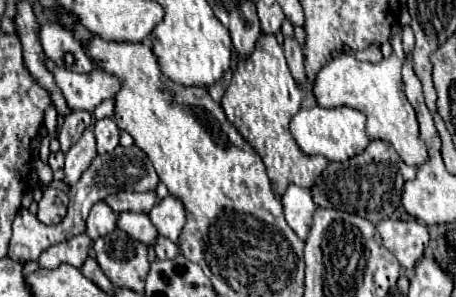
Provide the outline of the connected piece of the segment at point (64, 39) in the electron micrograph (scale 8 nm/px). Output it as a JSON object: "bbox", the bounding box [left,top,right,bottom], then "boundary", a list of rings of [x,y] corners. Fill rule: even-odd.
{"bbox":[40,23,88,73],"boundary":[[[48,23],[40,31],[40,41],[46,57],[54,65],[74,73],[88,73],[88,57],[70,31],[62,29],[56,23]]]}

